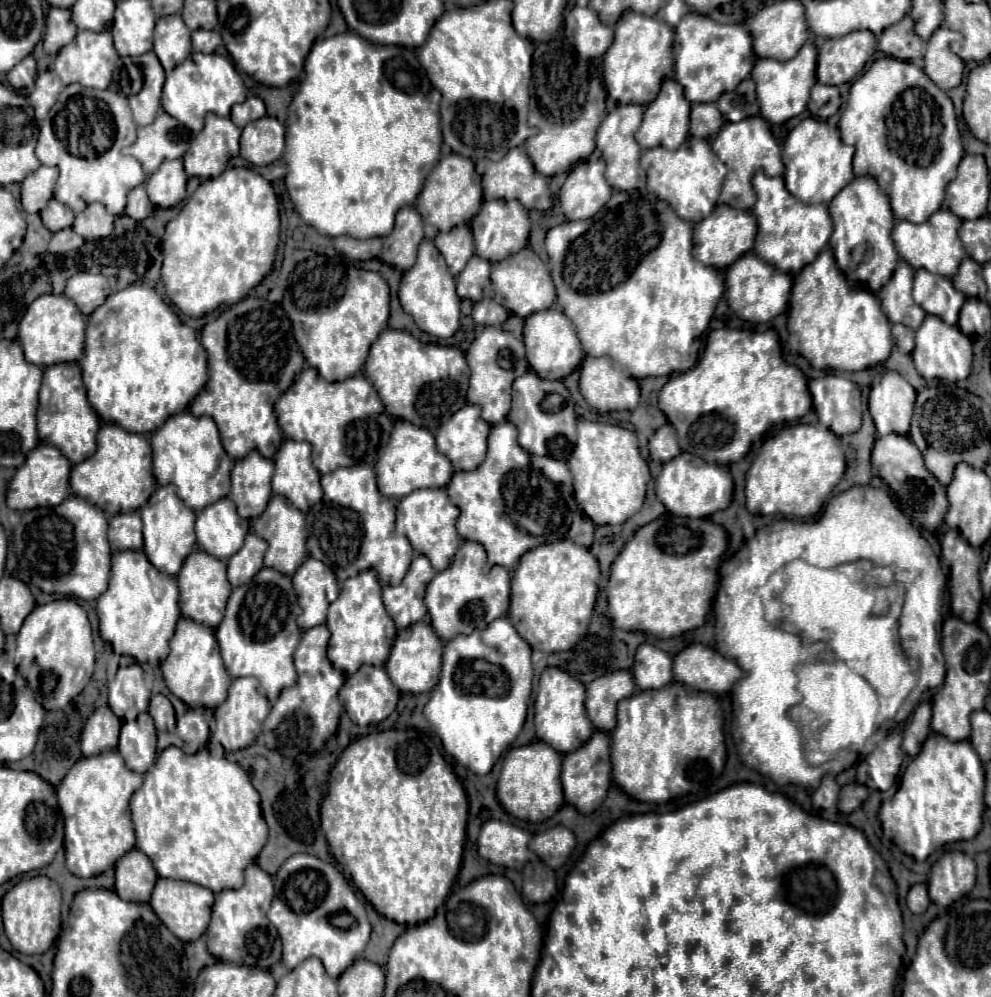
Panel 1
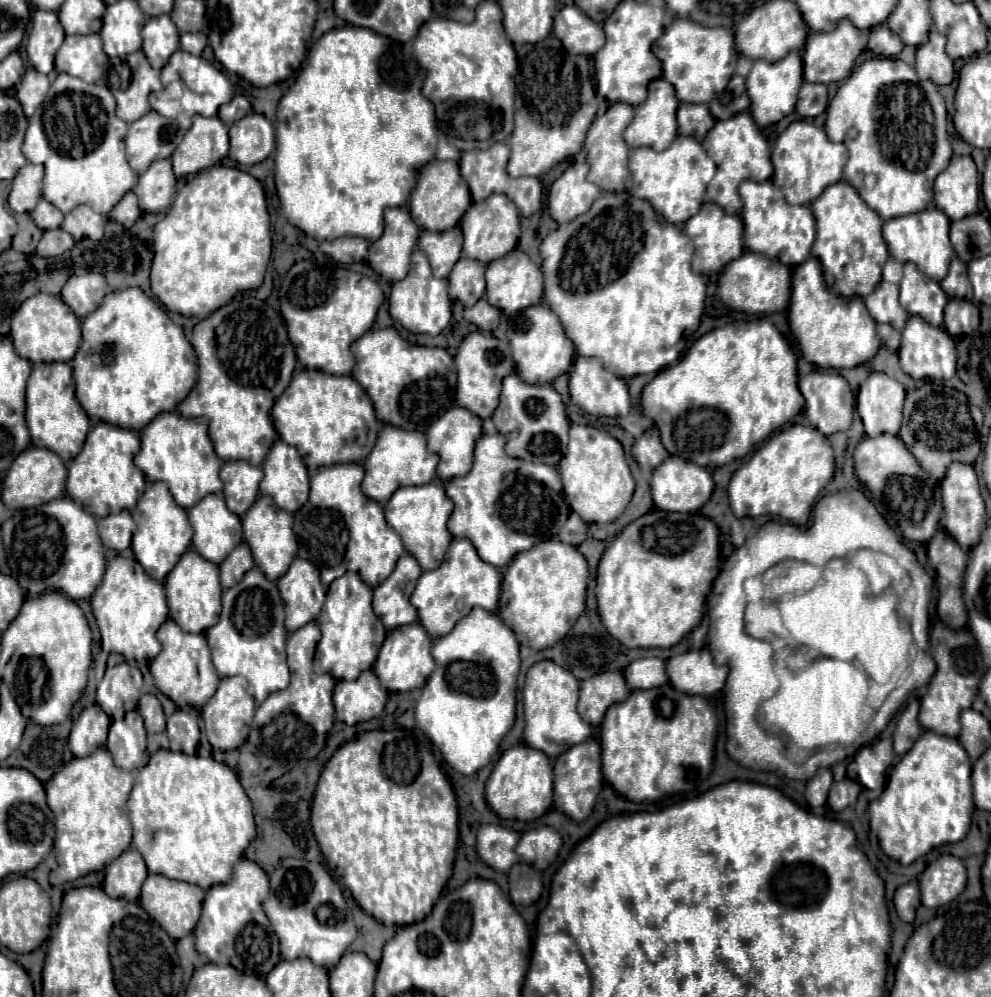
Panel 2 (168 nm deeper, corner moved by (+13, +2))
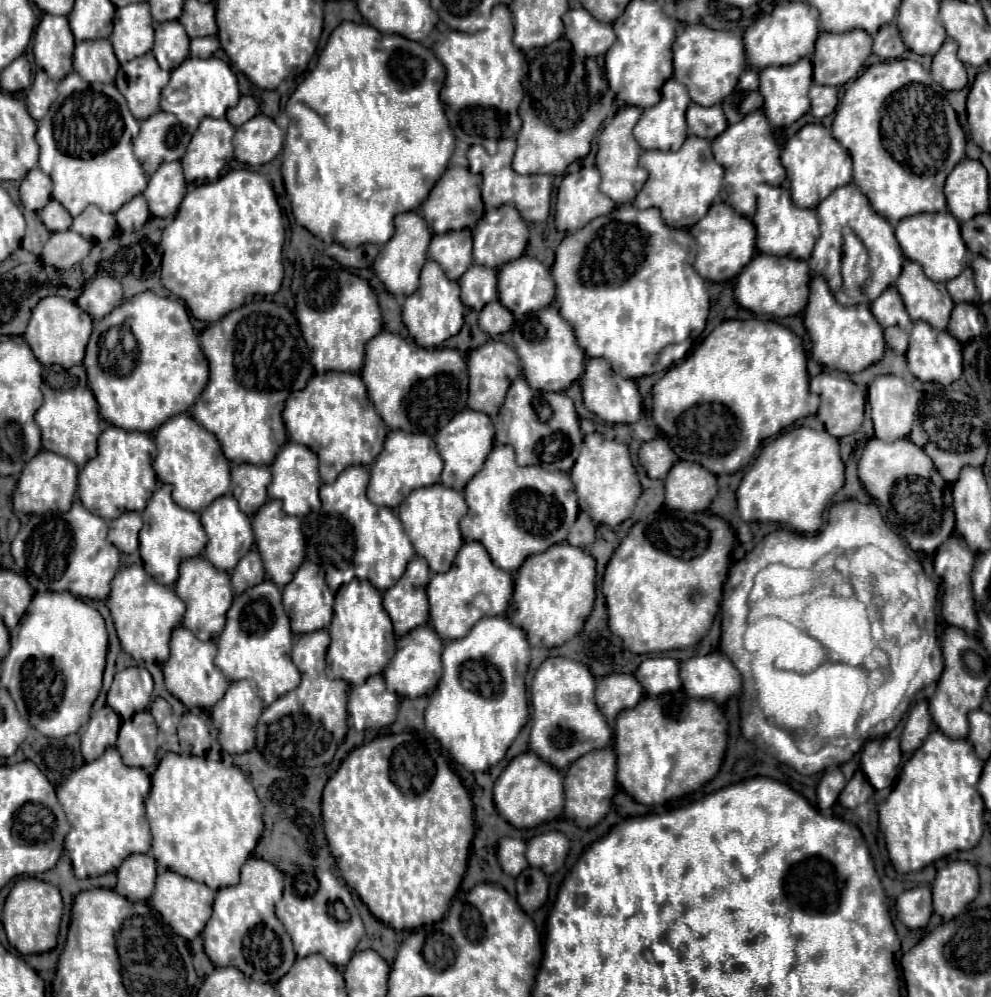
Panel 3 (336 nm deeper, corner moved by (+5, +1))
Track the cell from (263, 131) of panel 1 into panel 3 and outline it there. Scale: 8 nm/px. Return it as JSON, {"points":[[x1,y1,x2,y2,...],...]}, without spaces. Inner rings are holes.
{"points":[[257,114,249,122,237,128,233,136,235,158,249,166,261,166,271,162,283,148,285,132,267,116]]}

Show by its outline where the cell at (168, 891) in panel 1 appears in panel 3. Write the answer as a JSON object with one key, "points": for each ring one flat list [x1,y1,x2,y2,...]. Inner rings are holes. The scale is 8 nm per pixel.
{"points":[[161,870,157,876,157,886,153,896,149,898,149,904,163,916,163,920,185,940,193,940,197,934,203,932,207,920,211,918,211,908,213,908,213,898,215,892,201,884,193,882,191,878,185,878,173,870]]}

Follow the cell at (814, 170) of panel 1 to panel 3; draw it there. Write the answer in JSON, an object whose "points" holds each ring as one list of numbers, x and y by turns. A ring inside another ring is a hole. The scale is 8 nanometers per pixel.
{"points":[[823,124,803,126,787,142,781,154,781,164,785,166,787,179,783,186,775,188,787,188,791,202,795,202,801,210,815,210,819,202,825,200,835,188,851,182,851,156]]}

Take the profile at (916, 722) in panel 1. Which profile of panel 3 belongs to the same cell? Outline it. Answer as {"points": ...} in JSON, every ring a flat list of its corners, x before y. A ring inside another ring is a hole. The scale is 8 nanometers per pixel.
{"points":[[927,700,915,702,901,734,901,750,907,754,915,752,921,746,921,742,927,738,927,734,931,732,931,726,933,722,931,722]]}

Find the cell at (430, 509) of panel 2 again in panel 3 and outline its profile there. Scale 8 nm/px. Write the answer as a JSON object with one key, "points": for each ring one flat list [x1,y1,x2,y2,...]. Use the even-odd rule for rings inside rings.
{"points":[[441,484,417,488,401,502,403,528,407,536,411,538,415,552,429,562,429,568,433,572,449,570,459,548,463,546,463,538,459,532,459,520,465,514,467,514,467,506,465,506,463,494,459,494,453,488,441,486]]}

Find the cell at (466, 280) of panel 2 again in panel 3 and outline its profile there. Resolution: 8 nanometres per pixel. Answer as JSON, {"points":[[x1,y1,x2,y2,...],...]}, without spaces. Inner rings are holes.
{"points":[[469,266,469,270,461,276,461,302,471,310,481,310,493,298,497,298,497,270,489,270,487,266]]}

